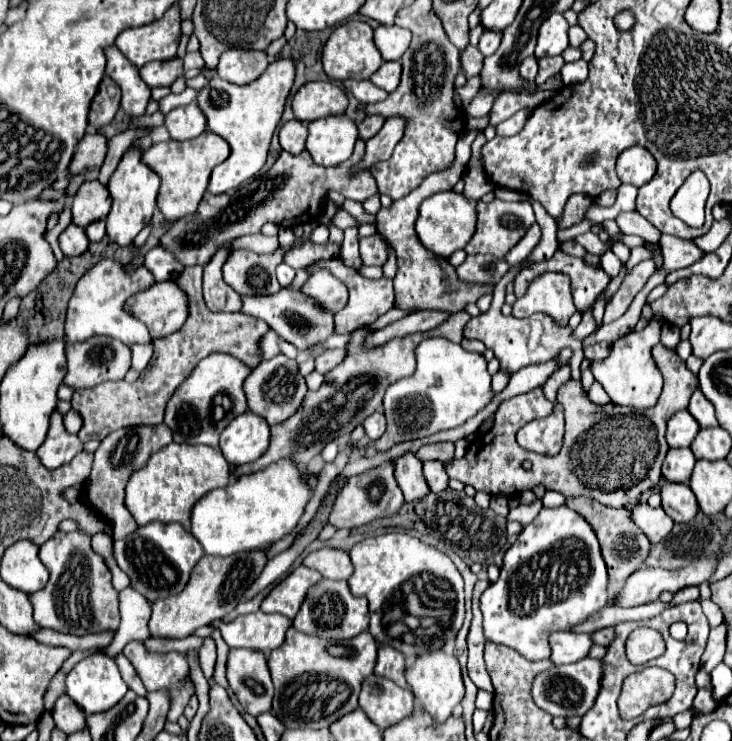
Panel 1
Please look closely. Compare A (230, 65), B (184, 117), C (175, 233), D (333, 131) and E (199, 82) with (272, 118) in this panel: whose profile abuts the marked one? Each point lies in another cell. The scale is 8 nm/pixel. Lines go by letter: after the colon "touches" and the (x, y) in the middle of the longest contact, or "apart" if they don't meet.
A: touches (242, 84)
B: touches (203, 114)
C: touches (233, 189)
D: apart
E: touches (206, 83)

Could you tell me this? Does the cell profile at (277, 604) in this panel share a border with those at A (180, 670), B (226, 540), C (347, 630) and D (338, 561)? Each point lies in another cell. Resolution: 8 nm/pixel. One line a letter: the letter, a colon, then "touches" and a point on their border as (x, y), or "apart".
A: apart
B: apart
C: touches (304, 597)
D: touches (312, 568)

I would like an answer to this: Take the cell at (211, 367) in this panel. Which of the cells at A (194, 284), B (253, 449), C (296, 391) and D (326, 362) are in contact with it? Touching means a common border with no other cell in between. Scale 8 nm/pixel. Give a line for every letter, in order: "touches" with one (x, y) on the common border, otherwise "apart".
A: touches (193, 370)
B: touches (227, 424)
C: touches (243, 389)
D: apart

